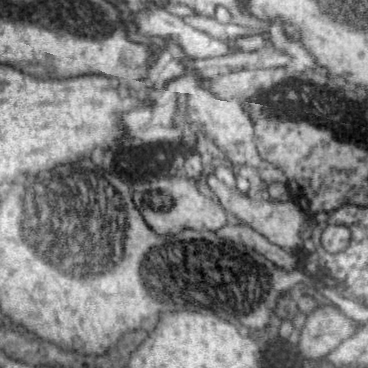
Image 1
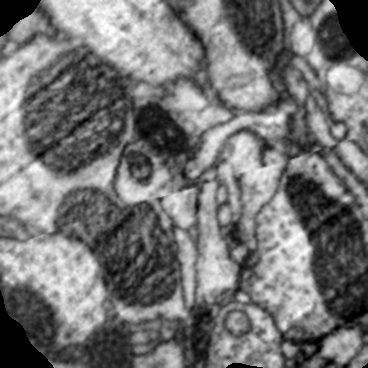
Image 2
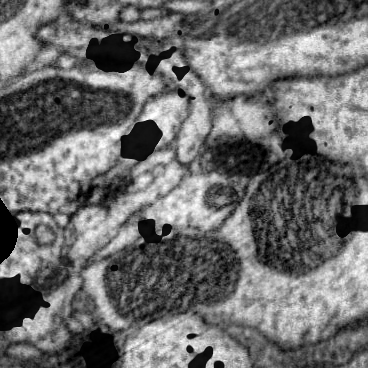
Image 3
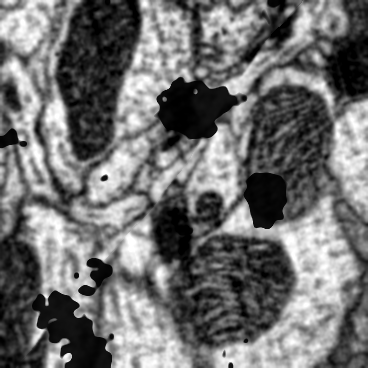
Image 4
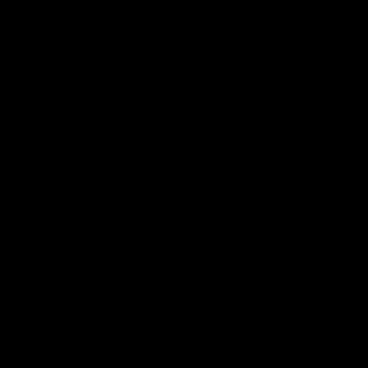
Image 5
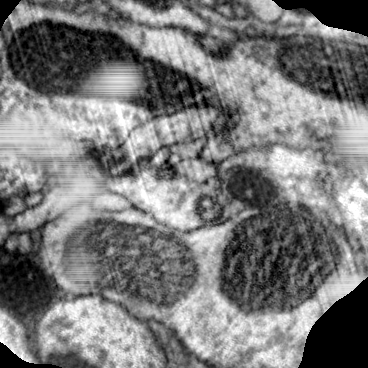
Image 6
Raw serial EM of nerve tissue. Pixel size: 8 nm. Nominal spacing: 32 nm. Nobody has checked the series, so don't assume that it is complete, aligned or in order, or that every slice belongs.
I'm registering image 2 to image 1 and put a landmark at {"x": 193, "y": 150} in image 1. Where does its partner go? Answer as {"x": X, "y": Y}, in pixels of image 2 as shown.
{"x": 199, "y": 165}

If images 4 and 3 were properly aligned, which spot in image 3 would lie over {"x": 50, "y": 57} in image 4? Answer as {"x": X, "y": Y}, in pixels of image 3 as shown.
{"x": 35, "y": 72}

